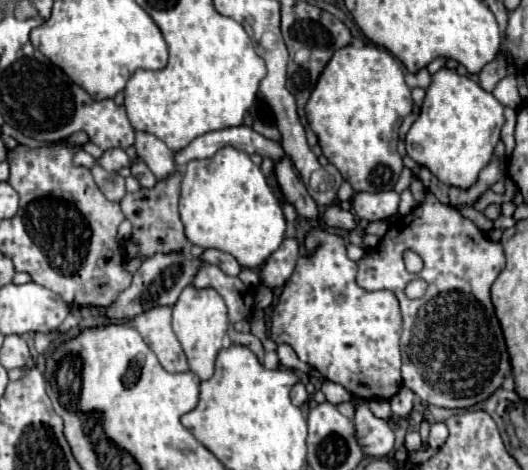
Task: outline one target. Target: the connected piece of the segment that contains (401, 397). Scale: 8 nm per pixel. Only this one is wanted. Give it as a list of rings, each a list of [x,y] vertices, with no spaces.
[[[401,387],[395,397],[391,397],[391,409],[393,409],[393,421],[401,421],[413,410],[414,393],[407,387]]]

